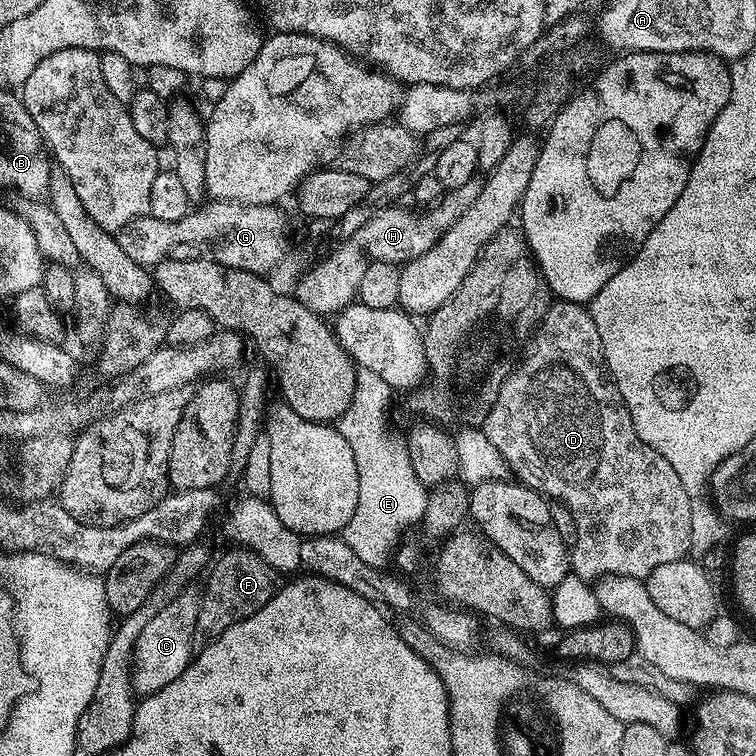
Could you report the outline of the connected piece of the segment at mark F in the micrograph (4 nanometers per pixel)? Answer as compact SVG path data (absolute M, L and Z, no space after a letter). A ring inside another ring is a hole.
M232 546L232 549L217 562L211 565L207 573L208 581L204 584L204 597L201 595L198 600L198 618L196 619L197 629L205 632L205 637L215 638L224 633L227 628L234 626L234 622L242 622L242 618L250 618L270 598L274 598L278 587L278 573L276 569L268 565L256 552L243 546Z

